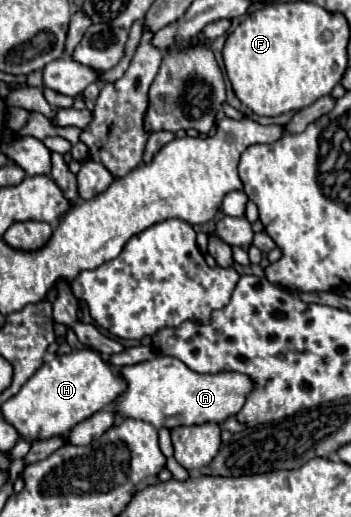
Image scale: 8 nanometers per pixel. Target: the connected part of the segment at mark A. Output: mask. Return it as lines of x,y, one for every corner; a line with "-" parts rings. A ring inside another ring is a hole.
158,355
152,361
128,365
120,369
120,377
126,381
126,391
114,401
114,413
118,417
130,417
152,423
156,429
174,429
180,425
200,425
200,423
222,423
226,417
236,415
246,395
252,391
254,383
242,373
218,373
200,375
190,371
182,361
166,355

